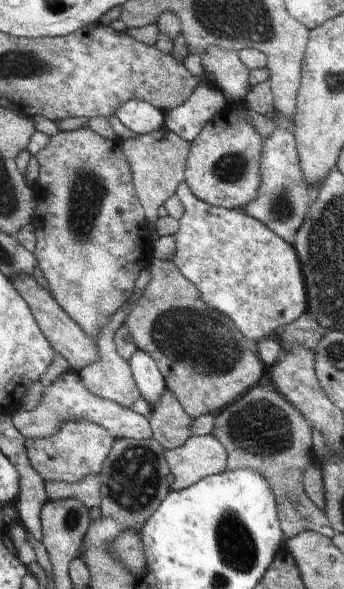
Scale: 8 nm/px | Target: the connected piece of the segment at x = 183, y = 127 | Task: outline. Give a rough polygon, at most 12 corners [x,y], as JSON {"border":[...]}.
{"border":[[201,82],[164,114],[169,131],[191,143],[228,99]]}

